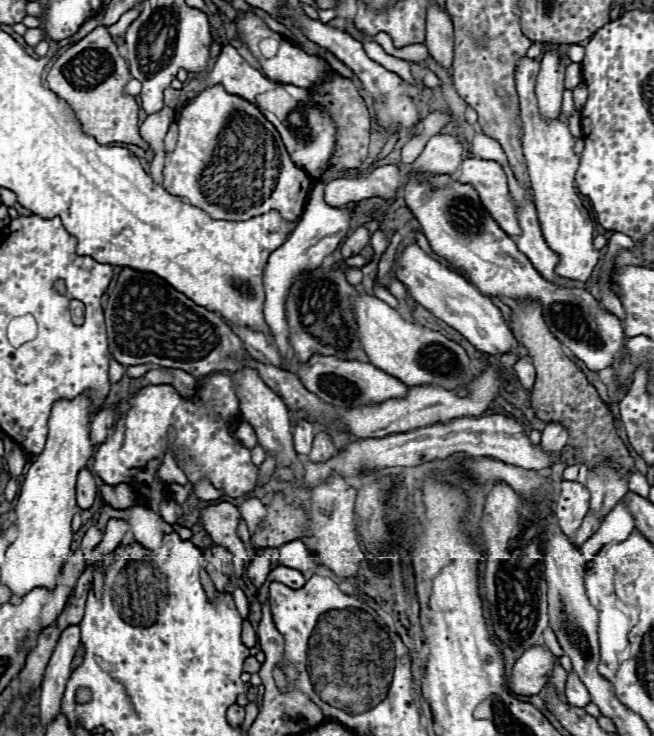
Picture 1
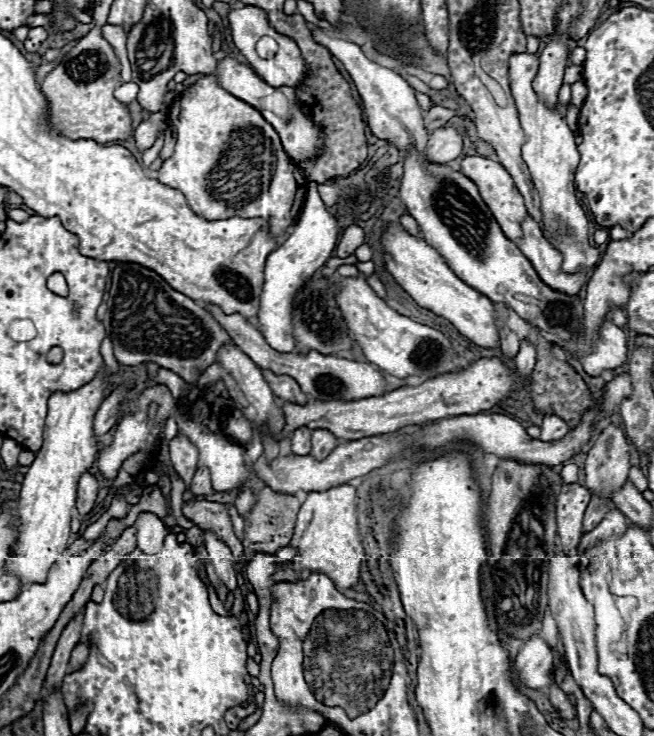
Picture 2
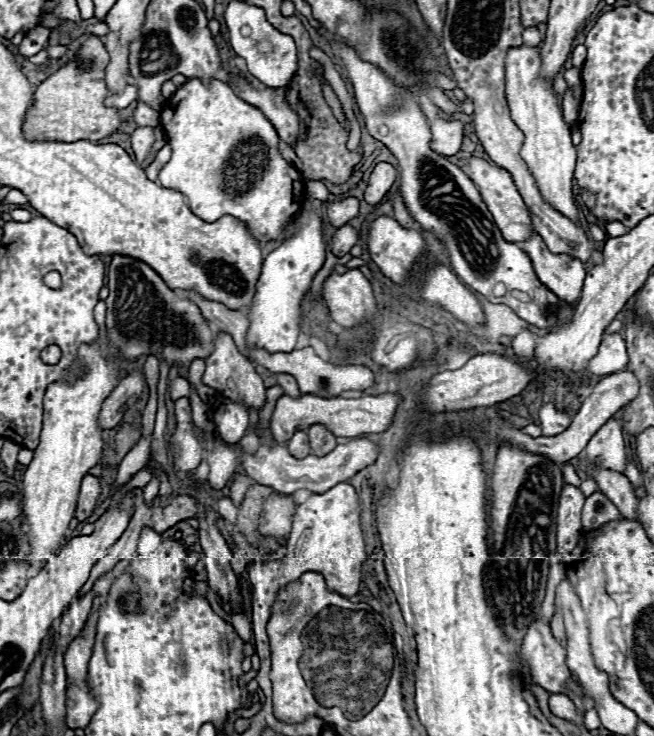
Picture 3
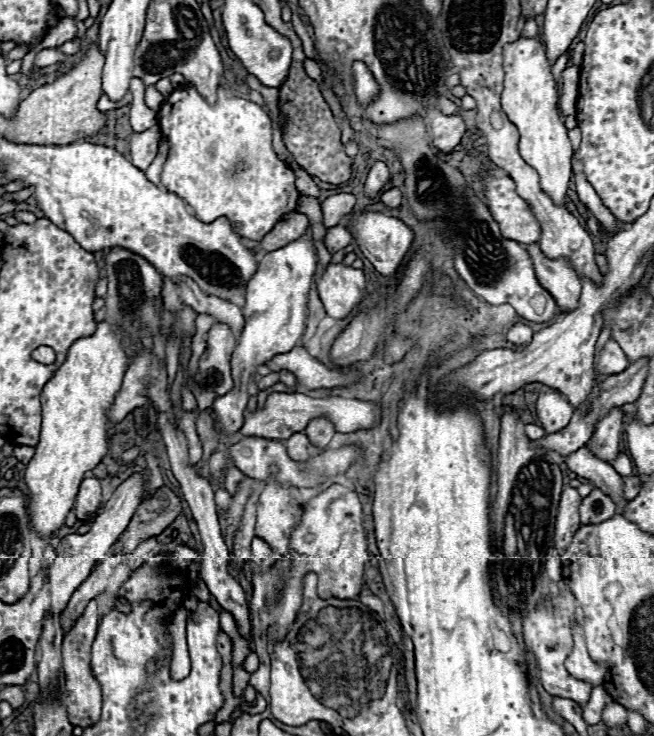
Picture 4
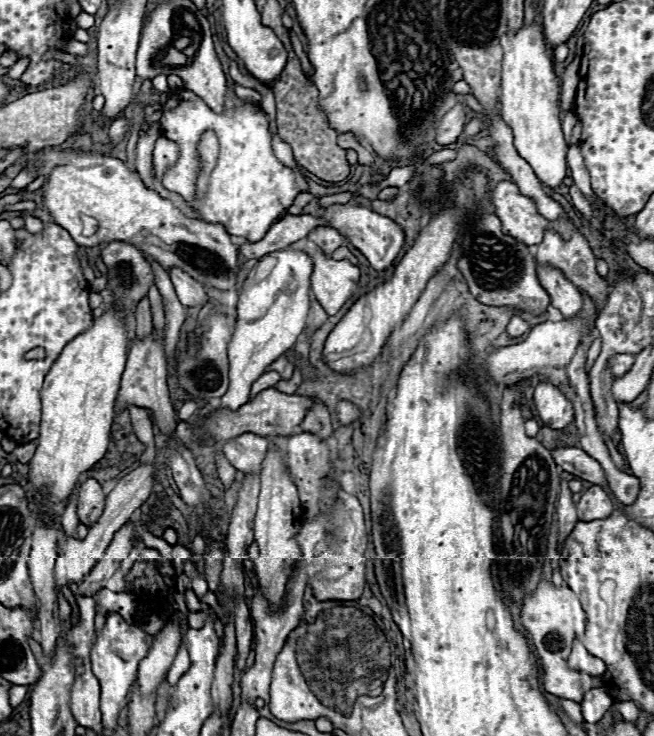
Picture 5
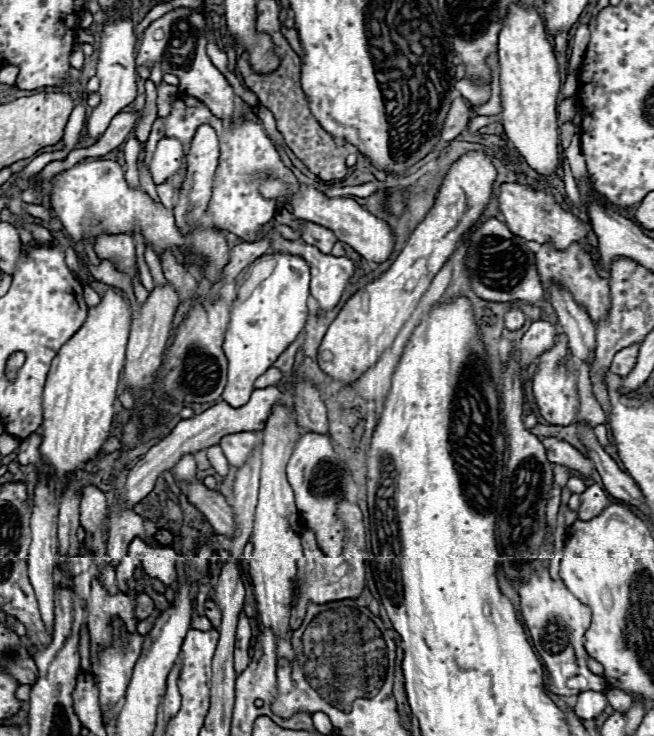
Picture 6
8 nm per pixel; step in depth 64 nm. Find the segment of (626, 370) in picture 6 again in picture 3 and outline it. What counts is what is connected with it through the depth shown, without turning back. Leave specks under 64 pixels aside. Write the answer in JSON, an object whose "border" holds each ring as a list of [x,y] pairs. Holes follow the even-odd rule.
{"border":[[[610,334],[610,336],[602,338],[598,354],[588,364],[588,372],[596,374],[596,376],[608,376],[608,374],[624,370],[626,364],[628,364],[628,354],[626,354],[622,336]]]}

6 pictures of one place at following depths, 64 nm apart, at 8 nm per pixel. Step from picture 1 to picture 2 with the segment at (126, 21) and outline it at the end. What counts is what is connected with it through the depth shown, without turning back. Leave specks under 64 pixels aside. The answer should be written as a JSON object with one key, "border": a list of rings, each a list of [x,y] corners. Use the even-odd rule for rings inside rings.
{"border":[[[104,24],[102,26],[102,36],[114,46],[120,62],[122,62],[121,76],[124,82],[132,81],[132,69],[128,59],[126,49],[126,34],[124,34],[124,28],[122,26],[110,26],[110,24]]]}

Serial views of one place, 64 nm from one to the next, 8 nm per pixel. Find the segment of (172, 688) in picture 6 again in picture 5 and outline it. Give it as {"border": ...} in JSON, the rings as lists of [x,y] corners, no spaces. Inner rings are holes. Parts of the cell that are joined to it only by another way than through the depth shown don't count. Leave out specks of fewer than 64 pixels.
{"border":[[[180,646],[180,650],[178,650],[178,654],[176,654],[176,658],[174,658],[174,664],[172,664],[172,668],[170,668],[168,676],[166,676],[166,682],[168,682],[170,686],[174,686],[174,682],[178,682],[178,678],[188,670],[188,666],[190,666],[188,652],[186,652],[184,646]]]}

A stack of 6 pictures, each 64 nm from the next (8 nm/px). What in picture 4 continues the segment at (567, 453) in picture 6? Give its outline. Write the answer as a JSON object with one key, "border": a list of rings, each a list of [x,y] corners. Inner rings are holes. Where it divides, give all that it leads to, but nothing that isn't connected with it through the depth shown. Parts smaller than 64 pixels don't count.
{"border":[[[580,448],[574,454],[562,456],[560,460],[570,472],[590,480],[596,488],[600,488],[604,494],[608,494],[614,502],[618,502],[618,504],[622,502],[622,506],[628,504],[628,500],[622,494],[622,480],[618,476],[618,472],[610,464],[606,464],[600,458],[596,458],[594,454],[590,454],[586,448]]]}

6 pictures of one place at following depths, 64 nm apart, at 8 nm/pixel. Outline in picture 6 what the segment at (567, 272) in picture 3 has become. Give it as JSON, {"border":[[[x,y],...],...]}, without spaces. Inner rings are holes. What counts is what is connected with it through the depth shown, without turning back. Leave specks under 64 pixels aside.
{"border":[[[562,286],[552,288],[552,306],[558,314],[558,324],[562,332],[568,336],[568,348],[572,356],[580,358],[582,362],[594,364],[592,350],[596,348],[596,330],[590,316],[572,300],[570,292]]]}

